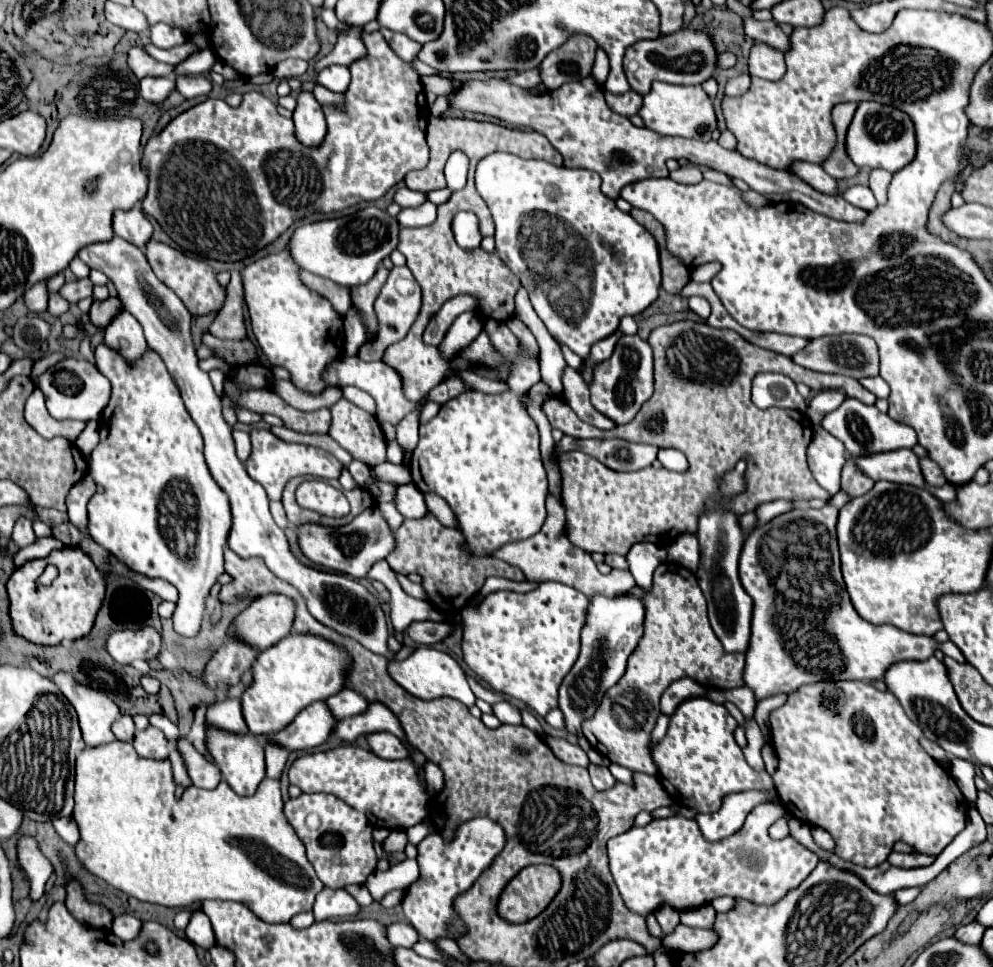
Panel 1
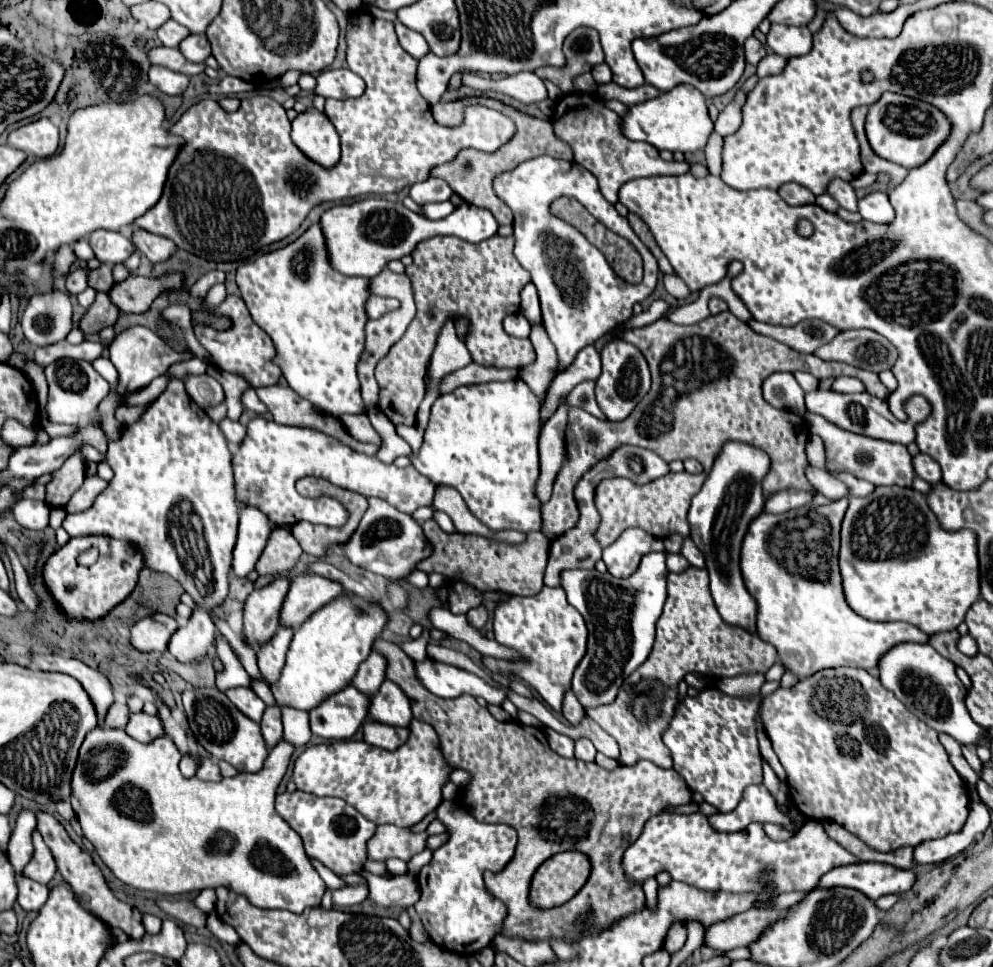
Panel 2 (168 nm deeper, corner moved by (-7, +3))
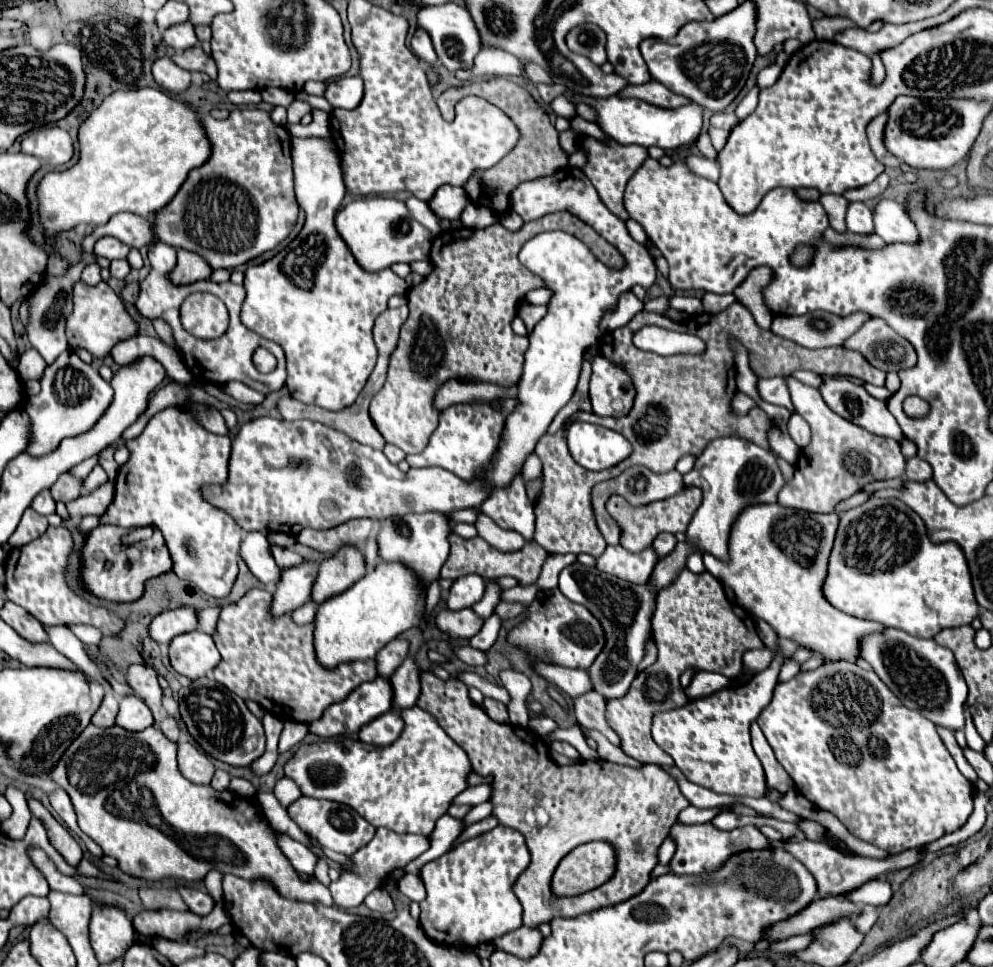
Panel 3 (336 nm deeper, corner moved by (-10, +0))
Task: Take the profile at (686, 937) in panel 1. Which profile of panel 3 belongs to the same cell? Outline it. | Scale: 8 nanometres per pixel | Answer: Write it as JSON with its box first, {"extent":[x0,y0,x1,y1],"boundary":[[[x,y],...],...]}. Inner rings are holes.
{"extent":[763,896,859,942],"boundary":[[[837,896],[835,898],[815,898],[801,912],[769,926],[763,934],[763,940],[769,940],[769,942],[787,940],[791,936],[807,934],[813,928],[819,928],[821,924],[829,924],[829,920],[837,920],[837,916],[855,916],[855,914],[859,914],[859,908],[845,898],[843,900]]]}

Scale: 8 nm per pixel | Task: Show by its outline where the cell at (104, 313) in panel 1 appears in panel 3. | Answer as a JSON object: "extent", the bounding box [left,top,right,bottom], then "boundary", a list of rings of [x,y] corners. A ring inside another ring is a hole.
{"extent":[169,250,213,286],"boundary":[[[177,250],[177,266],[169,274],[169,280],[175,286],[187,286],[187,284],[195,284],[199,280],[207,280],[211,276],[211,272],[213,270],[209,268],[209,264],[205,264],[205,260],[201,260],[195,252]]]}

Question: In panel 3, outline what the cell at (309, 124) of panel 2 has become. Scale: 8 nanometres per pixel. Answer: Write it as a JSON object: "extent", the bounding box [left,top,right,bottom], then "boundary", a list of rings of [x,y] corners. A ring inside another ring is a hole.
{"extent":[241,138,407,410],"boundary":[[[293,138],[291,158],[295,170],[295,196],[301,210],[305,210],[305,226],[301,234],[271,260],[249,266],[245,270],[245,290],[247,298],[241,308],[241,322],[257,332],[259,336],[277,342],[287,356],[287,388],[293,398],[315,404],[325,410],[345,410],[355,404],[359,392],[363,390],[375,360],[377,348],[373,342],[373,322],[387,308],[387,300],[395,294],[407,292],[407,282],[399,278],[391,268],[381,272],[363,272],[363,268],[353,260],[349,248],[335,232],[335,212],[343,202],[345,184],[341,178],[339,152],[331,138]]]}

